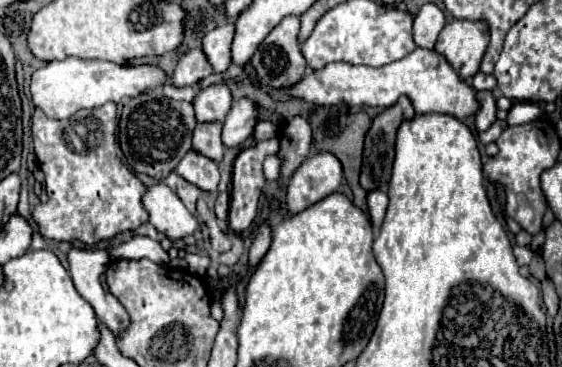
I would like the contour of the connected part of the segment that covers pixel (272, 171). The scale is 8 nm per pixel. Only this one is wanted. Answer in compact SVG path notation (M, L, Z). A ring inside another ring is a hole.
M270 155L264 161L264 175L268 181L280 181L280 167L282 167L282 159L278 155Z

